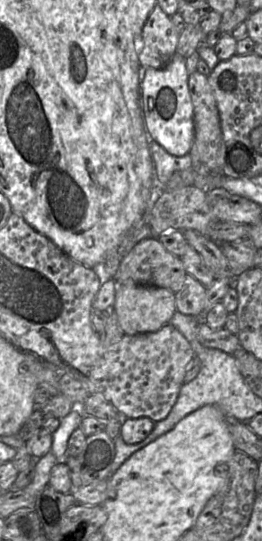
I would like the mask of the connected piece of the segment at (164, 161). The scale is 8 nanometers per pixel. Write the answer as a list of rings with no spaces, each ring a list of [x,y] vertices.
[[[145,127],[145,136],[151,150],[154,163],[155,185],[164,186],[174,172],[192,167],[192,159],[189,154],[173,156],[169,154],[158,142],[153,140],[148,129]]]

